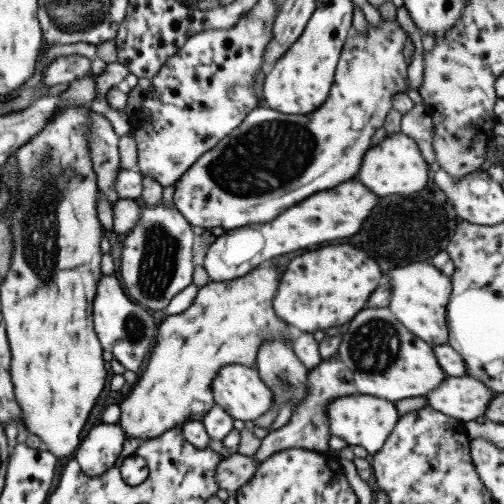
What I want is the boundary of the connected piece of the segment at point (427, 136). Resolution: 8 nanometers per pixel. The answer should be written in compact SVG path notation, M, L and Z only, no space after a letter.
M416 104L401 118L401 132L418 143L422 156L432 162L435 160L433 149L433 120L426 106Z

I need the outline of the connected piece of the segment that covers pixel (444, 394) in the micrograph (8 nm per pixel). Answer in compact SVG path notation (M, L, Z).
M470 375L447 376L438 388L426 396L426 402L429 408L466 423L484 416L494 394L492 388L486 388Z

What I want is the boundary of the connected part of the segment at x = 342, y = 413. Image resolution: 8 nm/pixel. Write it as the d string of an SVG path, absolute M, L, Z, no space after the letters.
M351 395L339 397L328 404L328 428L332 436L343 438L348 446L361 446L370 457L376 456L383 448L384 442L396 427L399 416L395 403L376 396Z

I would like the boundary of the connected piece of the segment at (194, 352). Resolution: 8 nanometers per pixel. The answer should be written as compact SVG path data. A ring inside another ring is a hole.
M273 264L258 266L248 274L230 281L214 282L200 287L194 302L182 314L167 315L157 328L155 350L148 358L146 370L137 378L131 394L120 403L120 428L128 440L152 440L172 428L182 427L189 421L202 421L214 407L212 381L227 364L255 367L261 344L271 338L292 340L290 325L276 313L273 300L279 289L280 272Z

